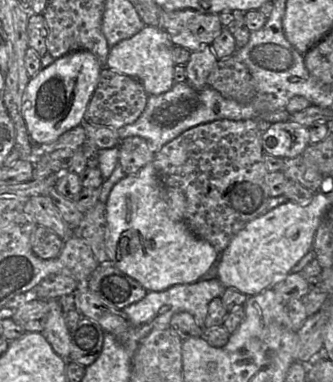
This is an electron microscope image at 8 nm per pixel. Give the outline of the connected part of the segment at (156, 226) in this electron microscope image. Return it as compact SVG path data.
M153 162L146 164L136 174L121 179L106 202L106 250L113 265L138 281L148 292L198 282L216 262L218 252L191 232L185 222L185 210L184 194L162 184Z

